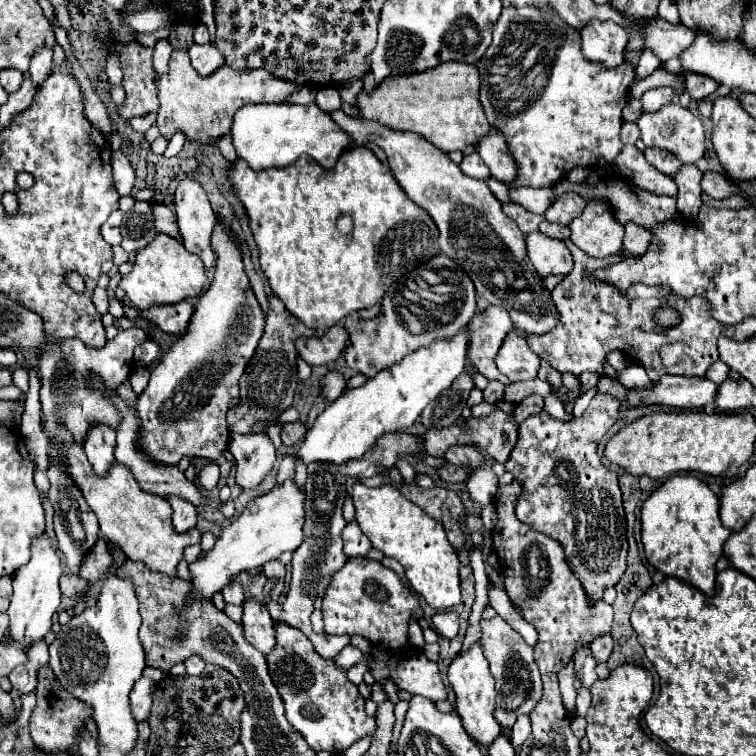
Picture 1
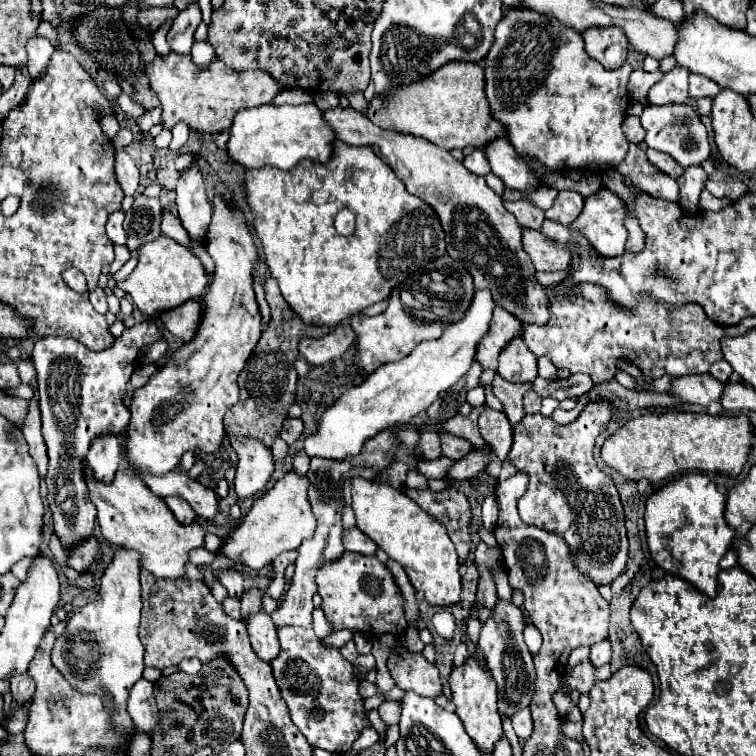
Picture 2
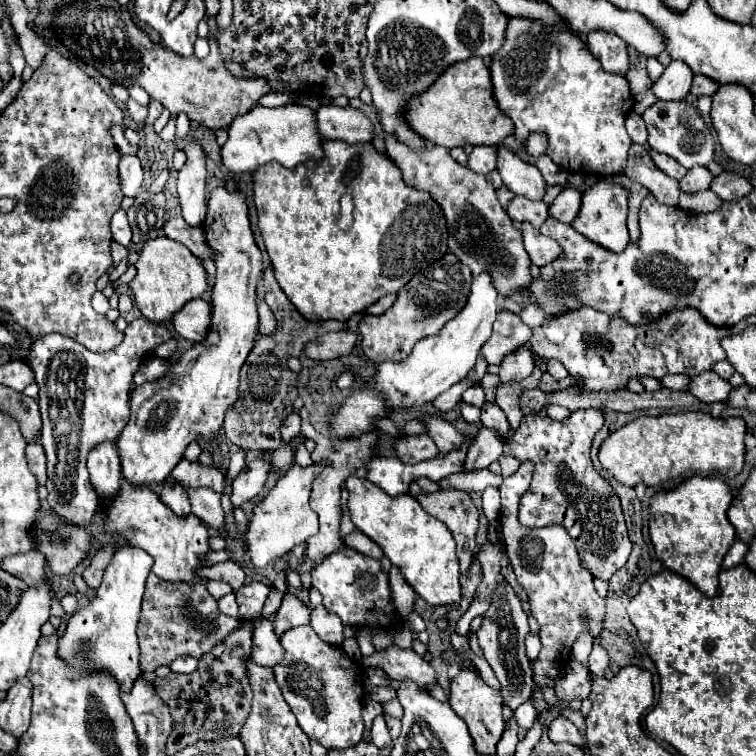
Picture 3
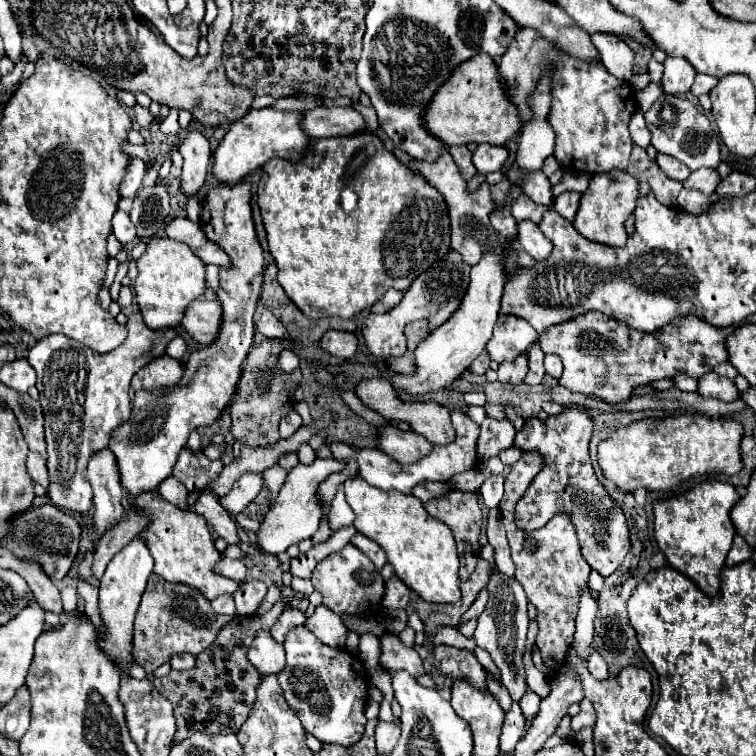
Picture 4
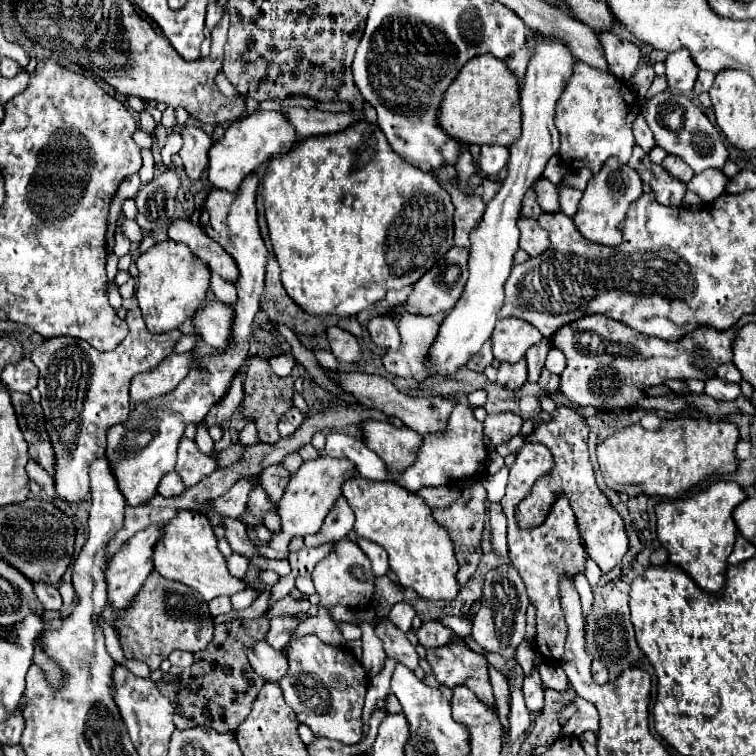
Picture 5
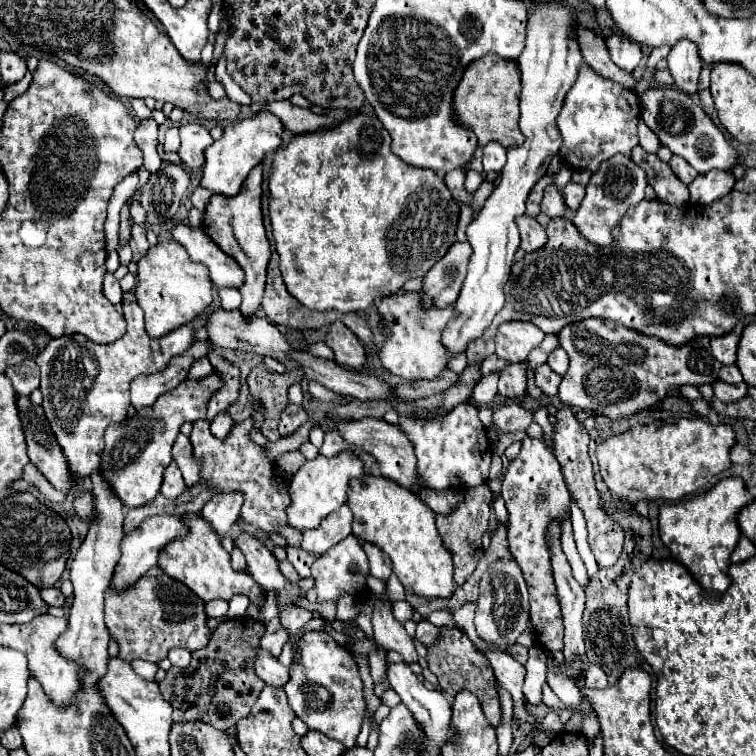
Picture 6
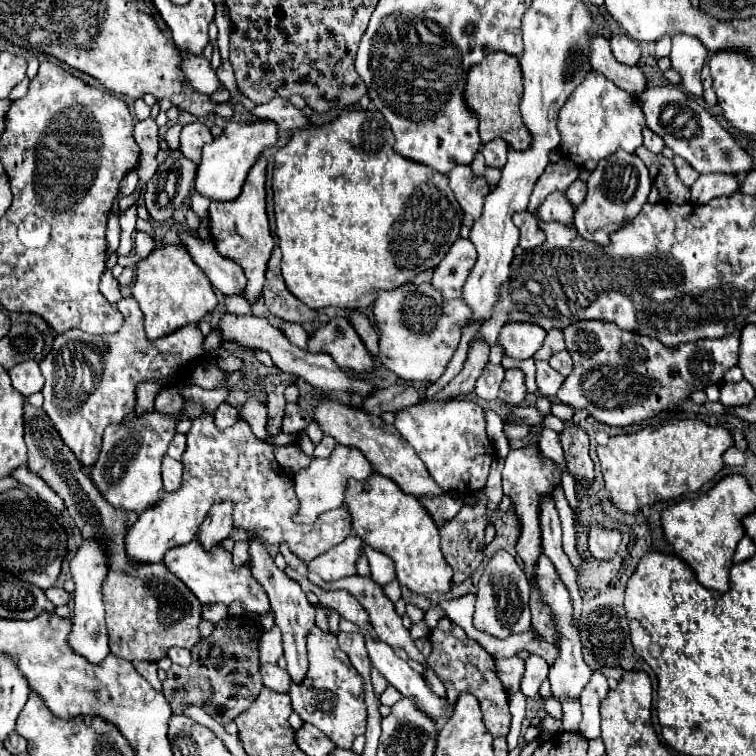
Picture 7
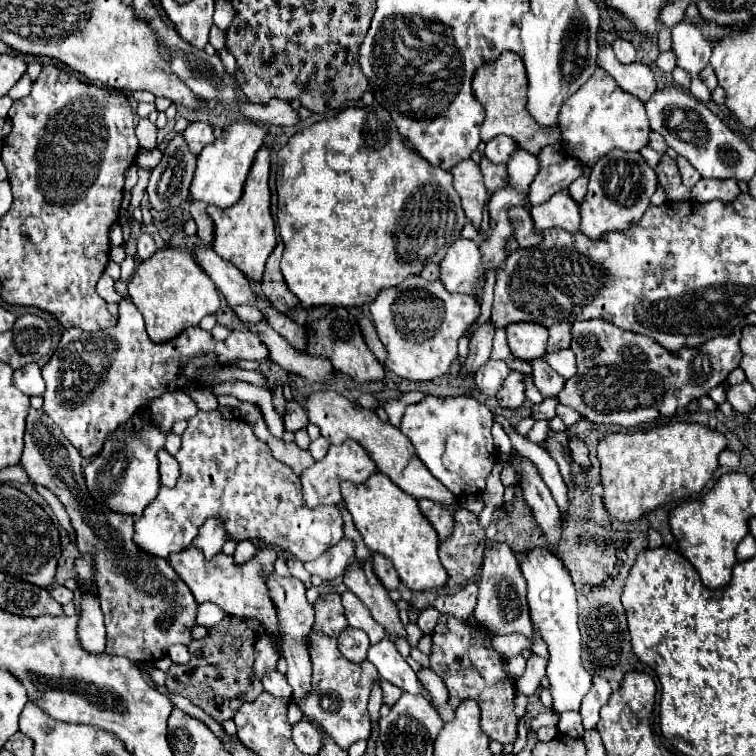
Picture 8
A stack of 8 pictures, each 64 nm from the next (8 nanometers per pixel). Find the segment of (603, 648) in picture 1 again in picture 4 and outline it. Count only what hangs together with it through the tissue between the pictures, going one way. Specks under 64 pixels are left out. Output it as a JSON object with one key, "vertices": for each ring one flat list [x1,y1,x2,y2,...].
{"vertices":[[592,652,592,656,588,658,588,670,596,680,606,680,608,678,608,668,604,658,598,652]]}

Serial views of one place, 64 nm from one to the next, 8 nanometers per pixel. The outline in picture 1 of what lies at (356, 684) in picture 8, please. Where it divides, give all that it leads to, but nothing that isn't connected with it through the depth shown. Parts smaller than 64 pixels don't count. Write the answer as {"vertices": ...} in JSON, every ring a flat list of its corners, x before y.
{"vertices":[[276,624,276,648,268,654,270,676,284,700,288,722,304,736,312,750,342,754,364,734,376,730,376,722,364,712,364,698,358,686,338,668,334,660,326,660,312,648,304,632,288,624]]}

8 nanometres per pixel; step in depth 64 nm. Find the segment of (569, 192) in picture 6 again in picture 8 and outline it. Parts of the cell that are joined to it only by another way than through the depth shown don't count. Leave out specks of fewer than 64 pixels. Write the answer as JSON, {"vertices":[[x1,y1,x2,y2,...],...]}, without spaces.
{"vertices":[[580,176,580,178,568,188,568,192,570,192,570,196,580,204,580,202,584,200,584,196,586,196,586,188,588,188,588,178,586,178,586,176]]}

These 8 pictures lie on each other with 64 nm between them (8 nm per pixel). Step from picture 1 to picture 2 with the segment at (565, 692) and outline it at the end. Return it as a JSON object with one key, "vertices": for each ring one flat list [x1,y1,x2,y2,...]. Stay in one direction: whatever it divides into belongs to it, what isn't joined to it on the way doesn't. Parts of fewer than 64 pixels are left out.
{"vertices":[[578,646,578,648,574,648,572,654,570,654,570,660,568,660,568,668,572,668,578,662,586,660,588,658,588,652,590,652,590,646]]}

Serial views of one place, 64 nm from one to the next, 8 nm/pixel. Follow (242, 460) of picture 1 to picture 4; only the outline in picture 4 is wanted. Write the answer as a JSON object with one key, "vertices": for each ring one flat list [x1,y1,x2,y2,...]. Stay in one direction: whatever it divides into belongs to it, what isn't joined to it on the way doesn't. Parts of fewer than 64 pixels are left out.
{"vertices":[[244,474,234,482,234,488,220,498,224,510,238,516,262,490,262,476,260,474]]}

